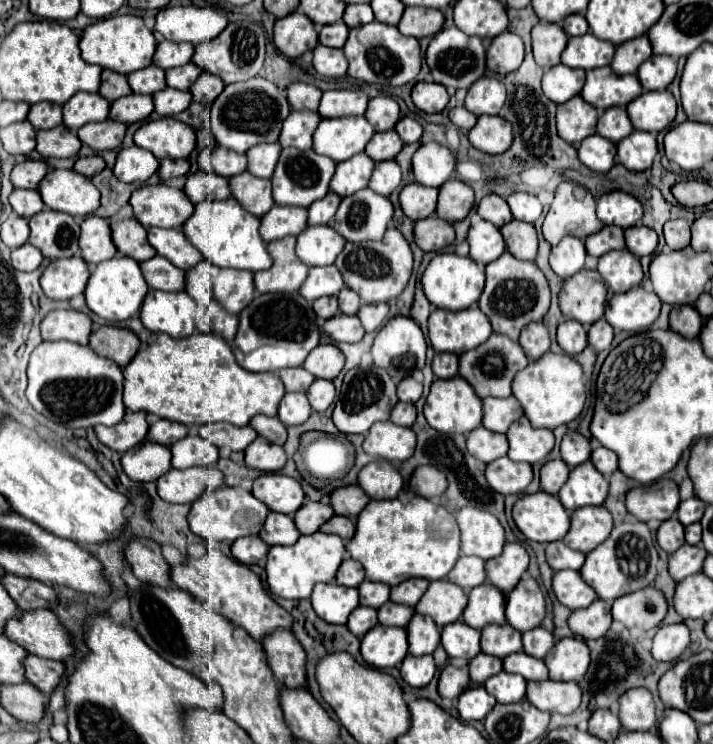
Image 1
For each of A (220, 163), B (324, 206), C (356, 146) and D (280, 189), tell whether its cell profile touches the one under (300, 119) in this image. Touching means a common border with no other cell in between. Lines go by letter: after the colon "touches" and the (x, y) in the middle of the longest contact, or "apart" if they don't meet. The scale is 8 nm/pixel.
A: touches (282, 125)
B: apart
C: touches (313, 133)
D: touches (297, 147)

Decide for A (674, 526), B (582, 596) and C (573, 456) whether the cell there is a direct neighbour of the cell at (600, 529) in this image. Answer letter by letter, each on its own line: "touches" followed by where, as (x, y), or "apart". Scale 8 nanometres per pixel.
A: apart
B: apart
C: apart

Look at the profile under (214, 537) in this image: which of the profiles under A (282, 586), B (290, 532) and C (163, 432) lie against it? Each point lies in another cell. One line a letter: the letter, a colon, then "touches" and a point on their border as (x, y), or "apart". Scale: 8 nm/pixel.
A: apart
B: touches (263, 522)
C: apart

